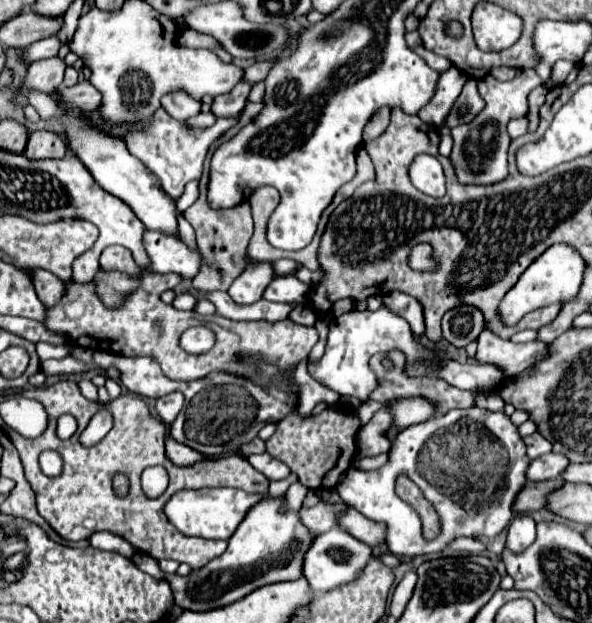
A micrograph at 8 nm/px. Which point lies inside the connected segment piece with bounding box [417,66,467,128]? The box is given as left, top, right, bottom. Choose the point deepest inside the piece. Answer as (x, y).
(450, 84)

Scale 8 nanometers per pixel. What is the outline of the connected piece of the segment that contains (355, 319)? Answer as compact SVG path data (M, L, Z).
M385 306L375 310L375 312L351 310L351 312L337 316L333 322L329 322L325 354L319 362L309 364L309 374L315 380L319 380L323 386L339 392L341 396L357 396L359 400L367 402L369 394L377 388L377 378L369 368L369 358L377 352L385 354L393 348L399 348L405 352L407 362L409 362L409 376L423 376L425 374L421 370L421 366L415 366L415 360L425 358L425 354L429 354L429 352L413 336L409 324L401 316L393 314Z

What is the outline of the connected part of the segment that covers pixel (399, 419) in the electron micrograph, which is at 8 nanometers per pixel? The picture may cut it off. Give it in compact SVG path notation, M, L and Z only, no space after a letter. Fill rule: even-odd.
M401 398L401 400L389 402L387 408L391 410L391 416L393 416L393 424L389 430L391 442L395 442L395 436L401 430L409 428L411 424L419 424L435 416L435 404L425 398Z

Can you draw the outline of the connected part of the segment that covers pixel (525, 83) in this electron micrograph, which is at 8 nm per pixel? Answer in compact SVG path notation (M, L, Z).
M517 70L517 76L509 82L499 82L493 76L485 76L477 82L479 94L485 100L485 108L469 124L461 124L451 130L453 150L449 160L461 184L489 186L509 176L507 148L511 144L511 138L507 134L507 124L511 118L519 118L527 114L527 94L539 84L541 80L535 70Z

